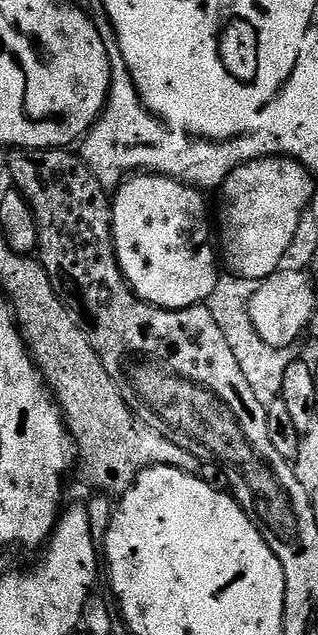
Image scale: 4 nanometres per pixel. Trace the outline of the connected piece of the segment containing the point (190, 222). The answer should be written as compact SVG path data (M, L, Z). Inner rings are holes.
M132 175L129 176L127 179L121 180L119 182L118 188L115 190L114 196L111 198L110 201L110 208L112 210L112 242L114 243L114 247L116 248L116 261L120 264L120 270L122 271L122 275L128 280L128 286L132 288L132 290L138 294L144 301L149 301L152 305L159 306L160 309L188 309L191 305L198 305L205 298L205 294L208 293L208 290L212 289L213 282L215 282L215 278L218 276L218 271L215 269L215 263L212 262L212 258L214 258L214 251L216 250L217 246L214 244L214 225L208 222L208 205L204 202L205 194L201 192L201 190L194 189L190 185L183 185L181 181L175 181L172 177L162 177L159 175Z

